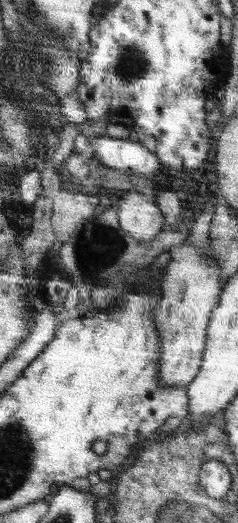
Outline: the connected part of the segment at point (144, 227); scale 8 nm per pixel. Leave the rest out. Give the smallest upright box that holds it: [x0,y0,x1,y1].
[117,191,165,241]

